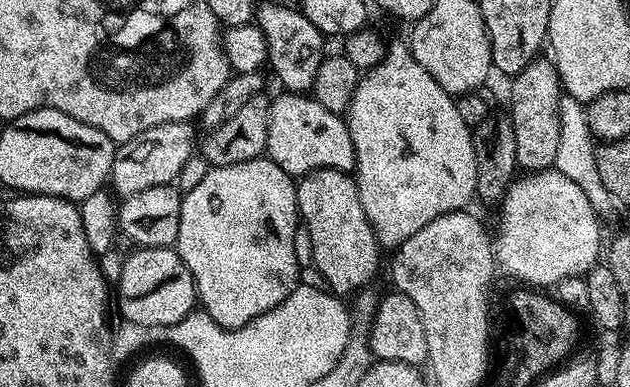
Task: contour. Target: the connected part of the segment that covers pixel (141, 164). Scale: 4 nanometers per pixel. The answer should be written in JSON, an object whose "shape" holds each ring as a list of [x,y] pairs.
{"shape":[[[172,122],[147,128],[131,140],[120,143],[113,151],[113,167],[109,170],[111,186],[118,190],[122,199],[135,192],[144,192],[146,188],[167,186],[176,183],[189,157],[195,154],[193,130],[189,122]]]}

